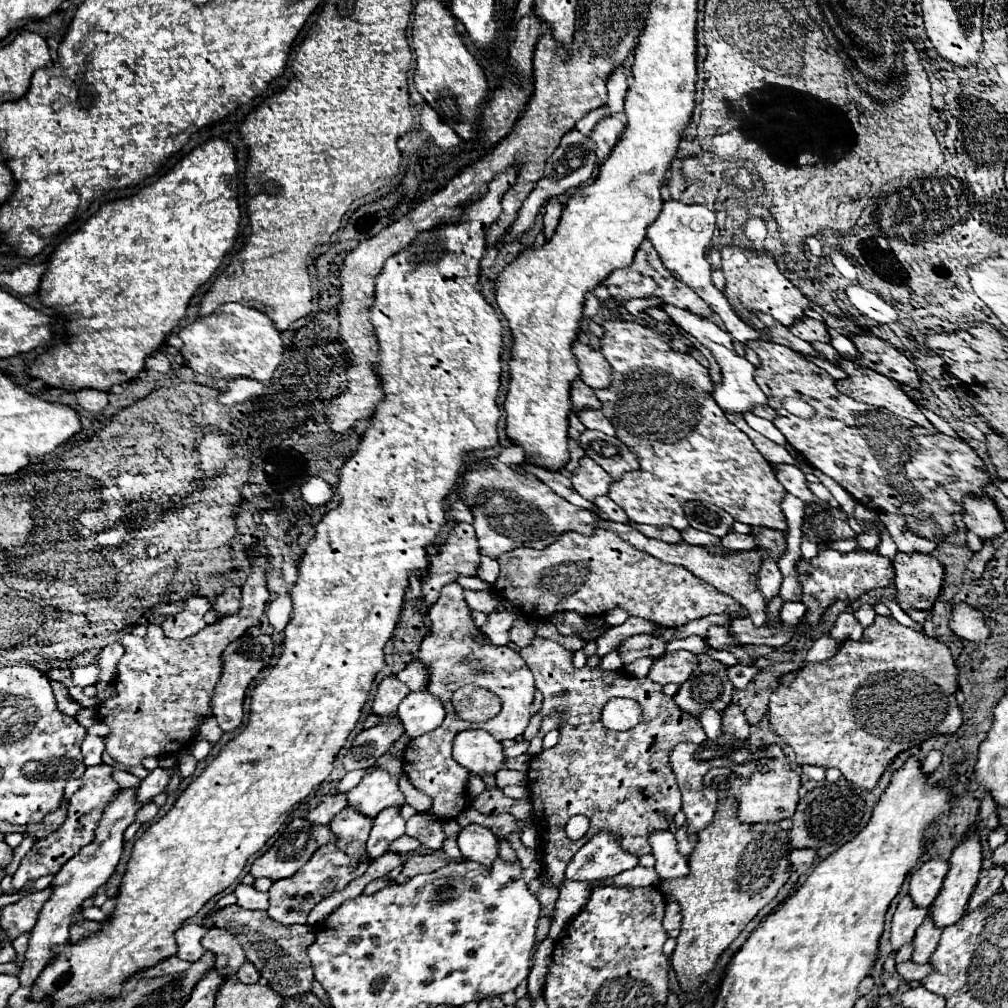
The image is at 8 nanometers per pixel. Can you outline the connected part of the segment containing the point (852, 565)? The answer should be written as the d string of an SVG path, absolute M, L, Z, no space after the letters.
M826 548L826 550L820 550L818 556L810 564L798 560L796 570L798 570L798 580L802 584L802 590L804 590L802 603L806 604L806 608L808 608L806 616L802 618L802 622L806 622L806 624L816 624L822 610L826 610L836 598L854 600L866 590L888 586L894 578L892 562L884 556L880 556L876 550L874 552L854 550L848 554L842 554L842 552L836 552L832 548Z

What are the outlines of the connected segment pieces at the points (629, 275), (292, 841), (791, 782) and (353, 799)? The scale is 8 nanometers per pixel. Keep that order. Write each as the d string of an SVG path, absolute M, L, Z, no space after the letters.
M646 238L640 248L636 250L636 256L634 256L634 262L624 268L624 270L616 270L612 272L606 280L604 280L604 286L608 288L608 292L612 294L612 300L618 302L618 304L624 304L632 298L660 298L662 300L662 306L670 304L670 306L676 306L676 308L682 308L682 310L688 310L700 318L712 318L712 310L710 306L694 292L690 290L686 284L682 284L680 280L676 280L662 264L660 264L660 258L656 256L656 250L652 248L652 242Z
M296 818L288 824L286 832L282 832L282 838L278 838L274 842L274 846L264 854L260 856L254 864L252 864L252 870L250 874L254 878L270 878L270 880L280 880L280 878L288 878L292 876L294 872L298 872L312 856L312 852L316 848L320 848L322 844L326 844L328 840L332 840L332 832L328 826L320 826L320 824L310 824L308 820L304 818Z
M770 746L762 752L762 758L758 762L758 770L752 774L750 782L742 782L740 778L732 776L728 778L724 784L720 786L728 786L724 788L722 792L718 790L718 796L720 798L736 798L738 806L736 806L736 816L740 822L746 822L746 824L768 824L768 822L782 822L784 818L792 818L792 814L796 812L796 804L798 804L798 788L800 788L800 776L790 768L790 762L788 758L784 756L782 748L780 746Z
M382 770L366 774L366 778L362 778L362 782L346 796L350 808L370 818L378 816L378 812L382 812L384 808L402 806L406 802L404 794L398 788L398 778Z

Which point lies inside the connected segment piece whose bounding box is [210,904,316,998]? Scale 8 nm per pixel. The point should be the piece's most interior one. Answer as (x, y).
(280, 953)

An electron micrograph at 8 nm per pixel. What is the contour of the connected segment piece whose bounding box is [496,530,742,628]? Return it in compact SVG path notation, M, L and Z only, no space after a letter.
M600 530L594 536L564 532L544 550L526 546L514 548L512 552L500 556L498 562L498 594L506 596L506 600L514 602L518 608L522 606L524 614L532 614L536 618L546 618L554 612L566 610L580 612L582 616L600 616L614 606L622 606L632 616L672 628L702 616L734 616L742 610L732 596L718 592L684 566L666 564L654 556L638 552L608 530Z

